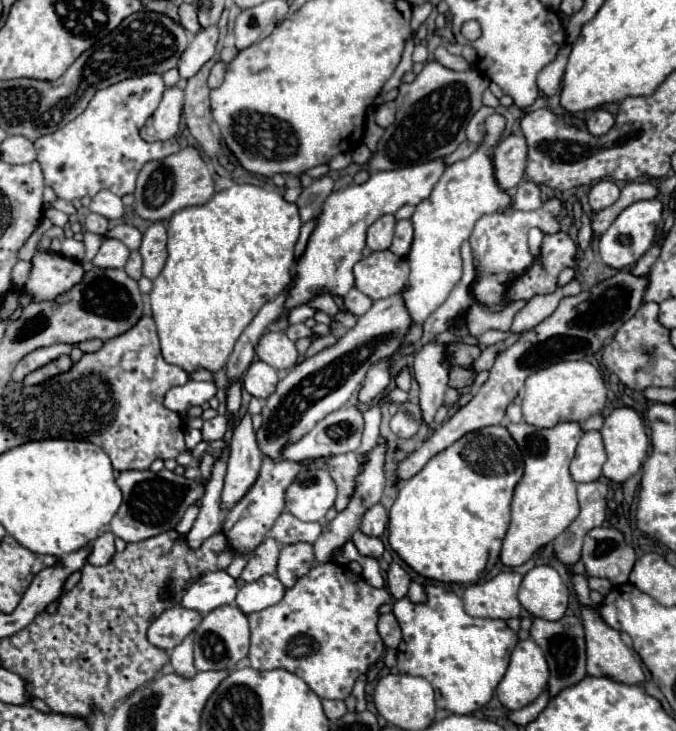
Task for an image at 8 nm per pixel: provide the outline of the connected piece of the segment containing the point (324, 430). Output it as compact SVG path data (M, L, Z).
M352 405L342 407L318 421L316 427L300 441L284 445L282 457L290 461L302 461L310 457L328 457L356 451L360 447L362 429L362 411Z

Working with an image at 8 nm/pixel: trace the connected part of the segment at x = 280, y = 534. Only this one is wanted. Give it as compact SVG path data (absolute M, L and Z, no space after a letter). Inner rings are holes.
M284 511L274 527L270 529L270 537L276 539L280 545L292 545L292 543L314 543L318 539L318 535L322 533L322 525L320 523L304 523L300 519L296 519L294 515L290 515L288 511Z

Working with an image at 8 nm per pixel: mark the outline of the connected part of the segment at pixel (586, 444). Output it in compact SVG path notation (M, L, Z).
M588 431L582 435L576 455L570 463L570 475L576 483L596 481L602 475L602 465L606 461L606 451L602 445L600 431Z

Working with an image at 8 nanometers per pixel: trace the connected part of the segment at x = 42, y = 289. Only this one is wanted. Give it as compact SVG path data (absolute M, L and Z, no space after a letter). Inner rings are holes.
M36 253L32 265L34 269L26 281L26 293L30 293L34 301L56 299L60 293L80 283L84 275L84 269L74 259L56 253Z

